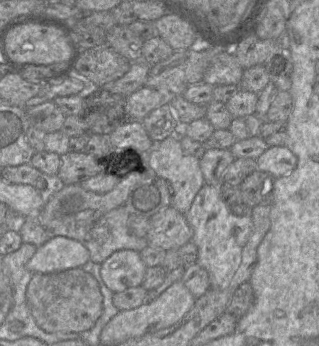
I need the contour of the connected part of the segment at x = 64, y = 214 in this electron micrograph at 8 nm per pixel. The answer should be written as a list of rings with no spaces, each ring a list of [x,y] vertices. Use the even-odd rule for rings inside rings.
[[[146,164],[139,172],[127,173],[109,192],[95,193],[83,189],[80,184],[54,185],[46,194],[43,209],[36,217],[24,217],[18,223],[18,231],[23,243],[39,247],[56,236],[64,236],[84,242],[88,232],[104,214],[125,204],[130,190],[146,177]]]

